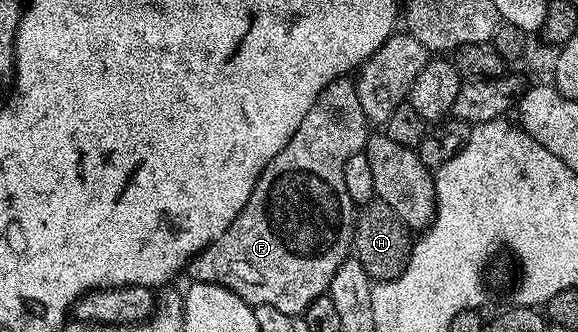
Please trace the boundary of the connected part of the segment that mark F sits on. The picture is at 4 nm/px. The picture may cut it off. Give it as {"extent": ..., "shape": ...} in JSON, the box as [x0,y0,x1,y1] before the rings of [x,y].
{"extent":[186,76,370,315],"shape":[[[351,76],[334,79],[320,92],[314,107],[310,107],[310,111],[306,111],[306,119],[302,119],[302,123],[298,126],[298,131],[294,131],[290,143],[286,143],[286,147],[282,147],[282,151],[278,151],[278,155],[274,155],[274,159],[270,159],[270,163],[262,171],[262,175],[250,195],[250,199],[246,199],[246,207],[242,207],[238,219],[234,219],[234,223],[230,223],[230,227],[226,227],[226,231],[217,241],[207,245],[201,253],[197,253],[188,262],[186,266],[187,276],[190,275],[189,278],[192,281],[216,283],[226,287],[250,306],[265,305],[266,307],[278,307],[278,311],[283,313],[303,315],[319,296],[327,294],[330,283],[334,279],[340,265],[344,261],[349,260],[350,250],[352,249],[352,230],[356,228],[358,209],[357,206],[353,205],[349,193],[346,192],[346,182],[342,180],[344,161],[350,159],[350,155],[363,153],[364,144],[368,142],[369,136],[370,122],[368,122],[366,115],[362,111],[362,103],[358,103],[358,91],[356,90],[355,80]]]}

